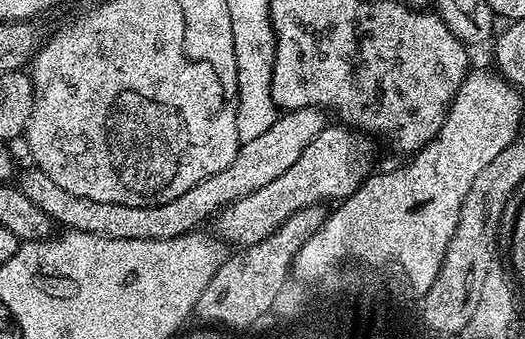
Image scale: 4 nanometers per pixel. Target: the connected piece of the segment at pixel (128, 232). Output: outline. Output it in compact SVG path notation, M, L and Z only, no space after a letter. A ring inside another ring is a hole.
M290 109L282 112L271 128L263 131L263 135L250 141L240 142L231 167L223 167L215 175L203 179L203 183L195 183L191 191L183 191L179 199L171 199L171 203L152 205L151 207L123 207L123 203L95 203L95 199L83 199L79 195L71 195L71 191L63 191L63 187L53 185L53 209L48 210L49 217L58 226L74 233L99 235L109 239L143 239L158 241L182 237L184 233L192 233L198 228L200 221L205 221L225 208L231 201L237 201L243 195L251 195L251 191L259 191L259 187L271 183L271 179L279 179L305 148L326 128L326 114L320 109Z

